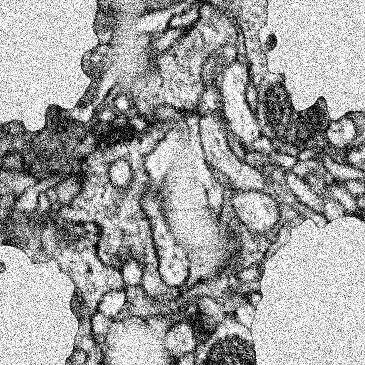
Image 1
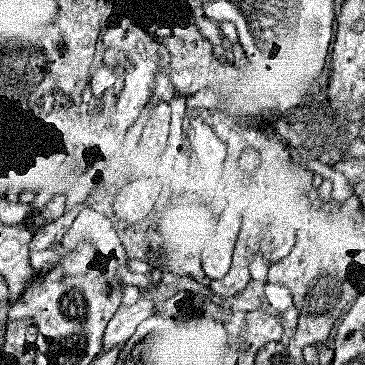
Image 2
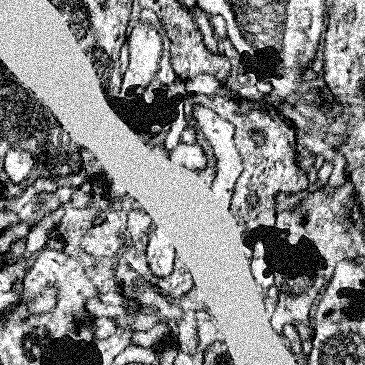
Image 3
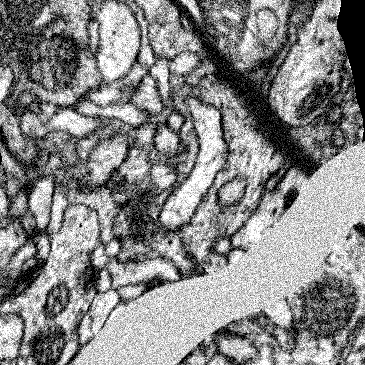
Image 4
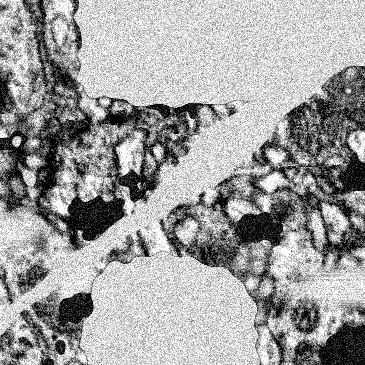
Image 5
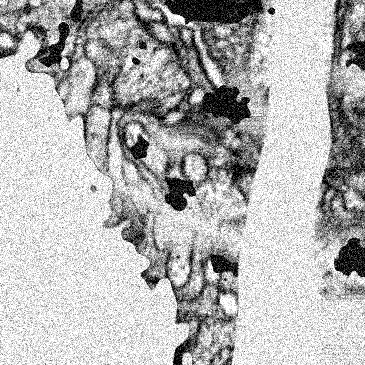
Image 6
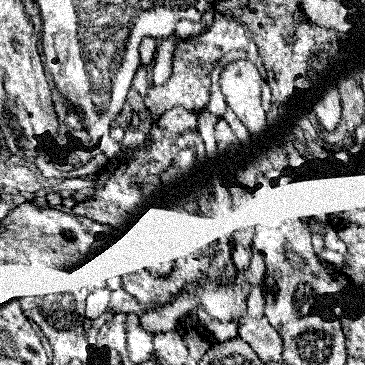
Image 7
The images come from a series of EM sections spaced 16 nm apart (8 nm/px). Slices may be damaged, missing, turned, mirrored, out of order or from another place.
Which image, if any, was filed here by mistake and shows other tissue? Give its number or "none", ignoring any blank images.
none

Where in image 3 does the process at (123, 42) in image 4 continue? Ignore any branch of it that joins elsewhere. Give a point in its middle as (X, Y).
(145, 44)

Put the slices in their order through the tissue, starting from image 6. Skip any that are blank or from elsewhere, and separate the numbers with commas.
6, 1, 2, 3, 7, 5, 4

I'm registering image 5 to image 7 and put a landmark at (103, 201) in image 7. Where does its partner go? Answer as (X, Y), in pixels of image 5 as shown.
(62, 186)

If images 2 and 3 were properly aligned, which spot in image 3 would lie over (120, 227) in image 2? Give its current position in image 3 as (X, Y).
(88, 265)

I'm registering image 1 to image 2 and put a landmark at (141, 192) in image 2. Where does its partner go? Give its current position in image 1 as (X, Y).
(250, 202)

